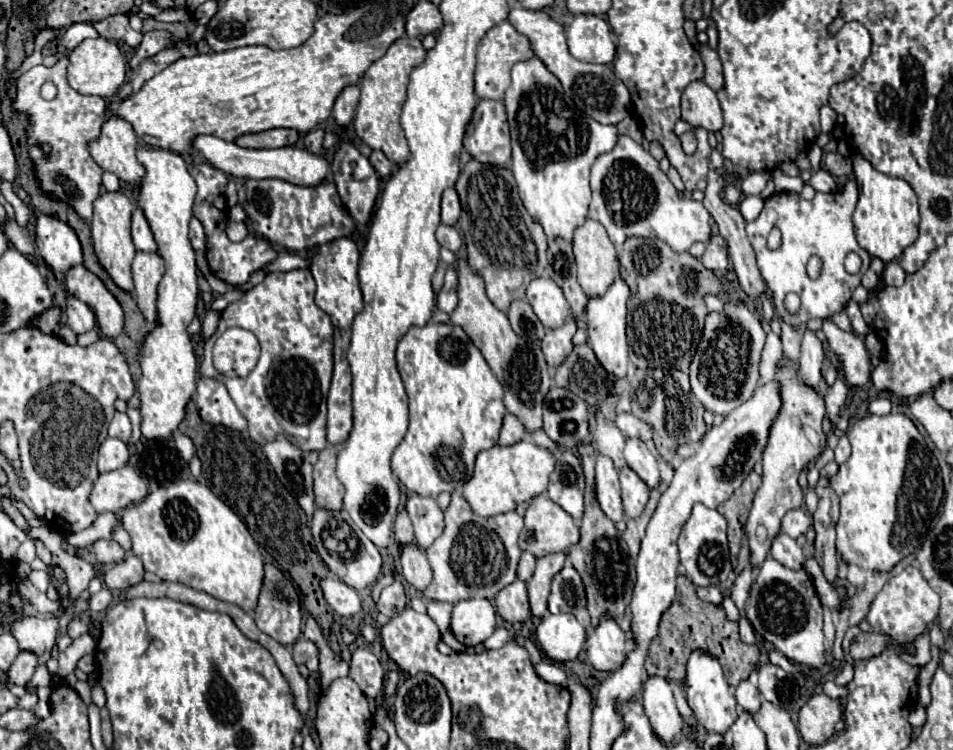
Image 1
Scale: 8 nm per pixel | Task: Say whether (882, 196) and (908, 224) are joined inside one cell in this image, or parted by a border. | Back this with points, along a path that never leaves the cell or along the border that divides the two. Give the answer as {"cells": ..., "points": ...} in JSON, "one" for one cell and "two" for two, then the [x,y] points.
{"cells":"one","points":[[892,221]]}

